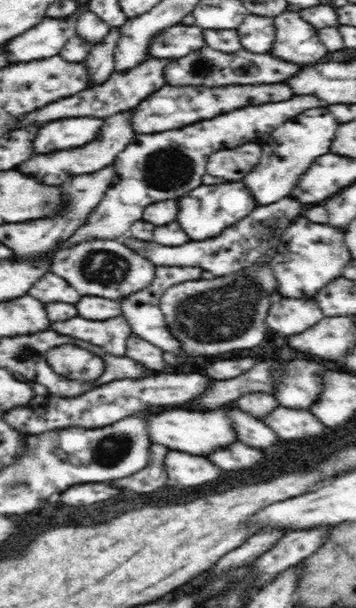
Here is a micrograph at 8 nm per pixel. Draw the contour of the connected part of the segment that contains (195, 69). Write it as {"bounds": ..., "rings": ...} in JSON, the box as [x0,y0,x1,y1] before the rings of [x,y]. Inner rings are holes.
{"bounds":[163,45,301,88],"rings":[[[205,45],[201,50],[196,50],[187,54],[183,58],[171,61],[163,71],[165,82],[171,86],[207,86],[207,88],[217,88],[217,86],[245,86],[245,84],[275,84],[287,80],[291,74],[295,76],[301,68],[277,60],[269,54],[251,54],[247,50],[239,50],[235,54],[223,54],[217,50],[211,50]]]}

